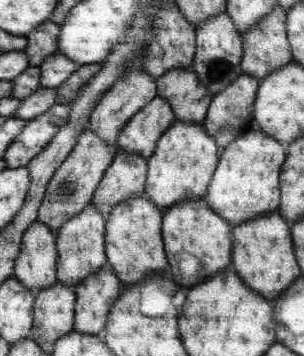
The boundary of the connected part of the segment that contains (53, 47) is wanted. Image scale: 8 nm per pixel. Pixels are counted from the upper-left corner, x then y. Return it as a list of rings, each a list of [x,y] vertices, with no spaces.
[[[48,19],[25,36],[27,46],[23,52],[27,55],[29,66],[38,66],[45,56],[57,51],[57,36],[58,25],[53,25]]]

